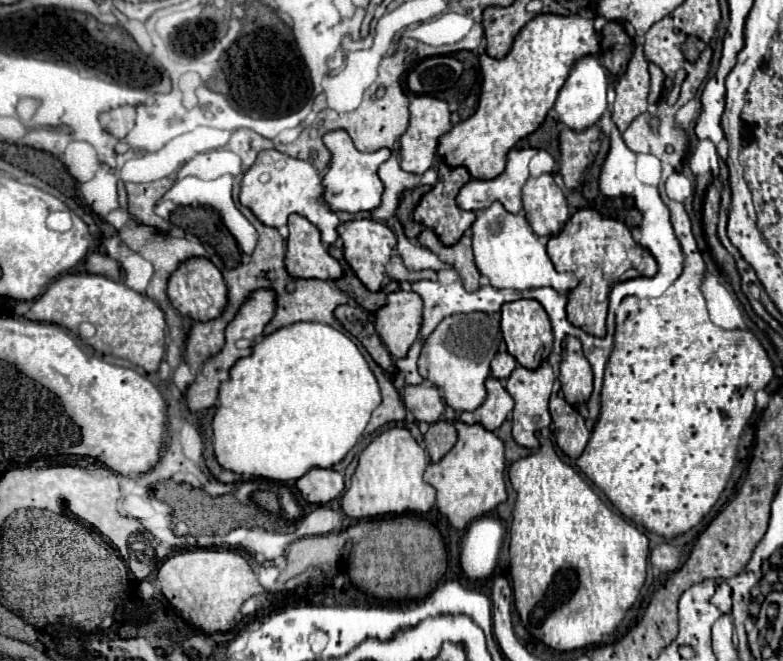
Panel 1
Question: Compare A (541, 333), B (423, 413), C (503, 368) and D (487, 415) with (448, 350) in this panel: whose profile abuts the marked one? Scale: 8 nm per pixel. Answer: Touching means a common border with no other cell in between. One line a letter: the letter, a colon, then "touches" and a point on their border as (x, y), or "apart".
A: touches (501, 331)
B: touches (438, 389)
C: touches (492, 359)
D: touches (482, 400)

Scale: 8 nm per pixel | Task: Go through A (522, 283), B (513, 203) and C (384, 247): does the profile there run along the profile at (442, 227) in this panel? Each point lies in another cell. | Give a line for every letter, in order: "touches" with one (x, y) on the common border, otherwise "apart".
A: touches (472, 222)
B: touches (457, 196)
C: apart

